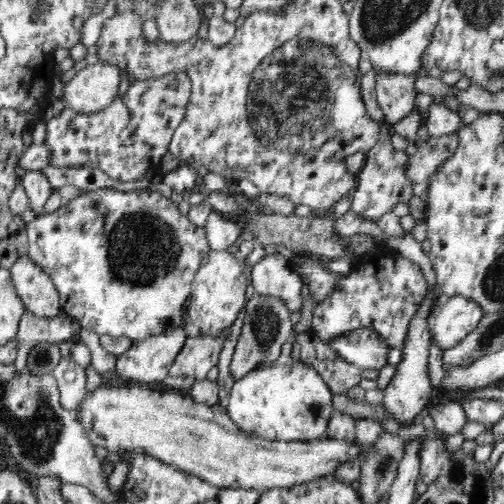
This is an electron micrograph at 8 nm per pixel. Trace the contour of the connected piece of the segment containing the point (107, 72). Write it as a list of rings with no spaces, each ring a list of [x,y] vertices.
[[[104,62],[84,66],[63,88],[67,106],[82,114],[106,109],[119,96],[121,71],[115,64]]]

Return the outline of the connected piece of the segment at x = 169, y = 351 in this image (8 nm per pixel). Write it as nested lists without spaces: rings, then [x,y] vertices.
[[[178,326],[164,335],[152,336],[144,341],[138,341],[124,354],[117,356],[114,370],[110,374],[122,382],[139,382],[141,385],[162,384],[172,366],[174,359],[186,344],[184,326]]]

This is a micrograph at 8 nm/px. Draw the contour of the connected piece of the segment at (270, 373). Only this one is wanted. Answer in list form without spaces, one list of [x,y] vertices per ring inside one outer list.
[[[277,359],[266,363],[237,379],[231,388],[227,415],[244,431],[260,438],[278,442],[314,441],[326,435],[328,421],[332,416],[332,395],[326,382],[311,366],[290,360],[281,365]]]

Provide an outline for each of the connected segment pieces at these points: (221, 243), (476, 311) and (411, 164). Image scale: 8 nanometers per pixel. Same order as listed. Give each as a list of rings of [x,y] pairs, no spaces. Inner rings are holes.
[[[216,211],[208,216],[204,230],[211,253],[225,253],[228,248],[234,246],[234,243],[245,237],[238,225]]]
[[[462,295],[442,300],[437,308],[432,331],[438,347],[446,353],[476,330],[484,311],[476,301]]]
[[[456,133],[429,137],[414,155],[409,156],[405,164],[408,180],[412,184],[426,182],[437,166],[454,154],[458,141]]]

